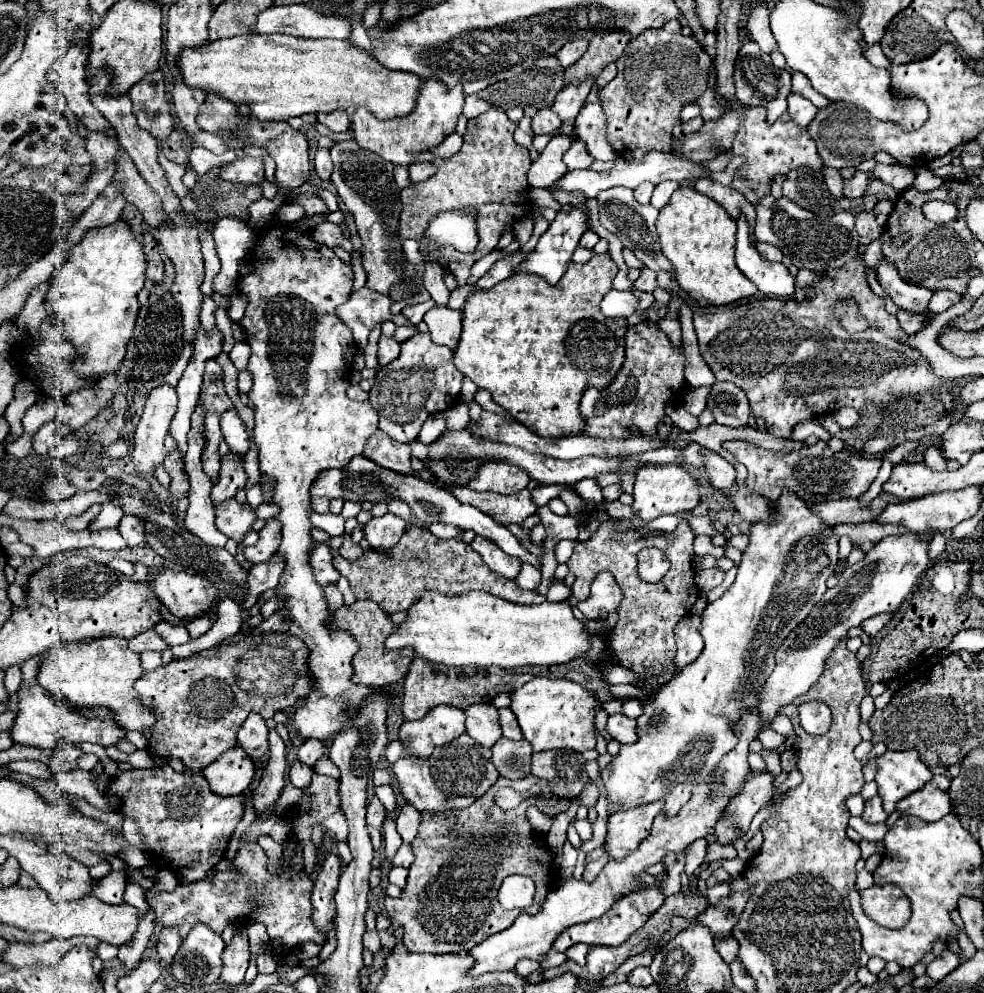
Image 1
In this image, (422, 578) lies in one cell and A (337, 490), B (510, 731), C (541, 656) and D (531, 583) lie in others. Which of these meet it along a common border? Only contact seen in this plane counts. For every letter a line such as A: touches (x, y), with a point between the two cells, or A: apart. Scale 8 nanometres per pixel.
A: touches (421, 523)
B: apart
C: touches (475, 590)
D: touches (523, 588)

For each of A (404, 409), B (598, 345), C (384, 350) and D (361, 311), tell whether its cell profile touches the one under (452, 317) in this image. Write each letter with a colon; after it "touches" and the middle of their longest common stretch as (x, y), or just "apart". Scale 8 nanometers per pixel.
A: touches (439, 344)
B: touches (461, 330)
C: apart
D: apart

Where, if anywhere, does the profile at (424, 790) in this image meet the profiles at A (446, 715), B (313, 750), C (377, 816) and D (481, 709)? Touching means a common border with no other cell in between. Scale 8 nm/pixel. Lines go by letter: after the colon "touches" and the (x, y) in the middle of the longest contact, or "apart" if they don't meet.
A: touches (437, 746)
B: apart
C: apart
D: touches (475, 741)

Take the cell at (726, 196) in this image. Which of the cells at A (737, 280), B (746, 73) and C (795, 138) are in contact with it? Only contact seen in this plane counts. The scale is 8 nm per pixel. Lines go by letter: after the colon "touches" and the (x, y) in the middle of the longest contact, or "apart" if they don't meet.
A: touches (715, 202)
B: apart
C: touches (741, 194)

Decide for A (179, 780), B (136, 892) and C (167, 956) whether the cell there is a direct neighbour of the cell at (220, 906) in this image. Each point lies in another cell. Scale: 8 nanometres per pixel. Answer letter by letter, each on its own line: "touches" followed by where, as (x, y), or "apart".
A: touches (195, 881)
B: touches (147, 900)
C: touches (176, 929)

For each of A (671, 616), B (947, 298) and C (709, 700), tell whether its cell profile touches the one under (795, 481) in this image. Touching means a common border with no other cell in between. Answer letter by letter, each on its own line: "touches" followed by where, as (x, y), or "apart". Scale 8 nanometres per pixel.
A: apart
B: apart
C: touches (794, 493)

